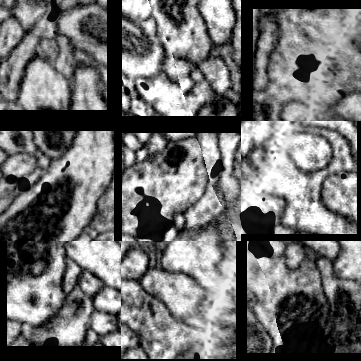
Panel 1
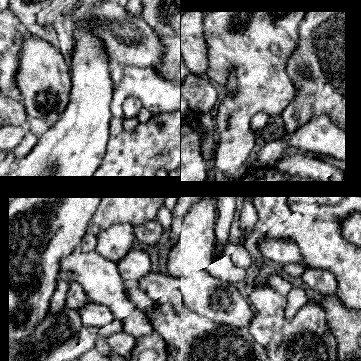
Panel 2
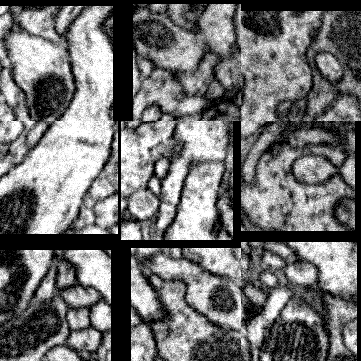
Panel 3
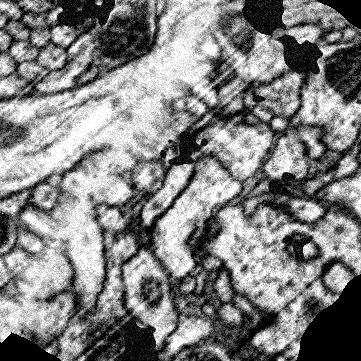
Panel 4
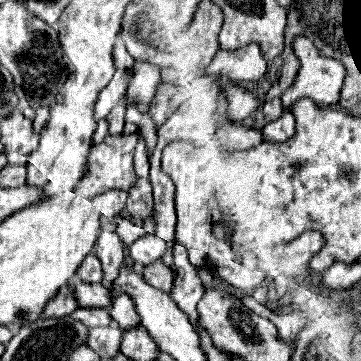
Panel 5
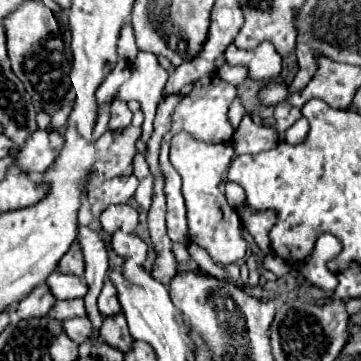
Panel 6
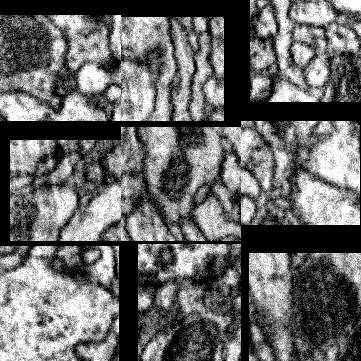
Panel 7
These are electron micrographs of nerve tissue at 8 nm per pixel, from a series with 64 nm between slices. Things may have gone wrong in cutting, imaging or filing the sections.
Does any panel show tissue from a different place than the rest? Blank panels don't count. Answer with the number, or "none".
none

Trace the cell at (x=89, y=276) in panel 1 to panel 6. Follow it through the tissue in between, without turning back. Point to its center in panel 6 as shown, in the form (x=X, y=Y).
(x=73, y=263)

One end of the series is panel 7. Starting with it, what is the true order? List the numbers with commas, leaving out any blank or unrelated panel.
7, 6, 5, 4, 3, 2, 1

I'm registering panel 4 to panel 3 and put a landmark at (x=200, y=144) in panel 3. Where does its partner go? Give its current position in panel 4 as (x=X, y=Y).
(x=227, y=158)

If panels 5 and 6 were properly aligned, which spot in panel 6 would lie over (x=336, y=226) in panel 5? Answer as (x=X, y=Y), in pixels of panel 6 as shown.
(x=352, y=231)

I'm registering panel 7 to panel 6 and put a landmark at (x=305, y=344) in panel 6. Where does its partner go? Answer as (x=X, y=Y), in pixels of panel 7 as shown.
(x=188, y=358)

